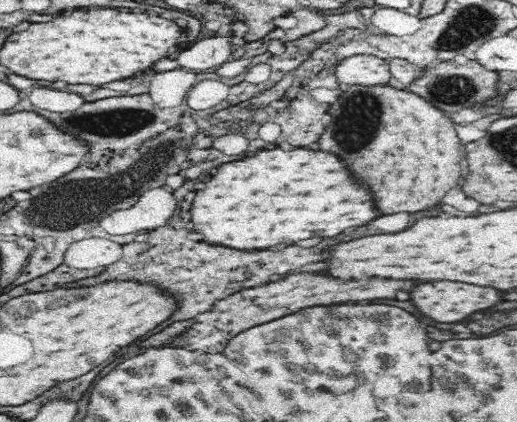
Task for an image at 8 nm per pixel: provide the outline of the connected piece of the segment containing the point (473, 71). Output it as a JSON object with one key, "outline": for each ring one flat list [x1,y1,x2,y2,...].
{"outline":[[476,59,468,60,464,65,456,63,455,60,445,60,435,67,425,67,423,76,415,78,407,89,424,97,428,103,443,112,455,113,467,107,494,103,501,95,496,87,498,79,498,72,485,69]]}

